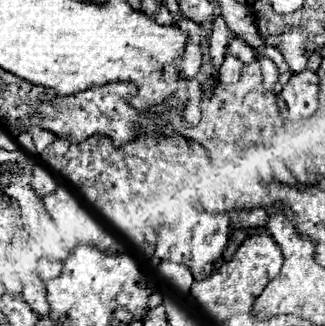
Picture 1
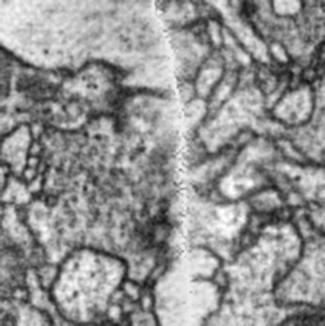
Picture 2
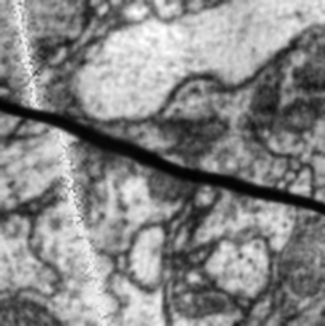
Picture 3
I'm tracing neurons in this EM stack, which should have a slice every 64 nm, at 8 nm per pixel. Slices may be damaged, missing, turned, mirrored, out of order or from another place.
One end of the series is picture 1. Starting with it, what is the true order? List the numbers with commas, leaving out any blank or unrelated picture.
1, 2, 3

